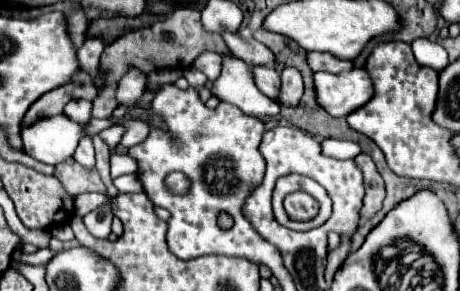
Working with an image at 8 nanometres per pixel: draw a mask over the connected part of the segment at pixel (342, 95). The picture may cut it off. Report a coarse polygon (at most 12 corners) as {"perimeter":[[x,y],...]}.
{"perimeter":[[365,68],[315,72],[317,102],[347,116],[375,94]]}

